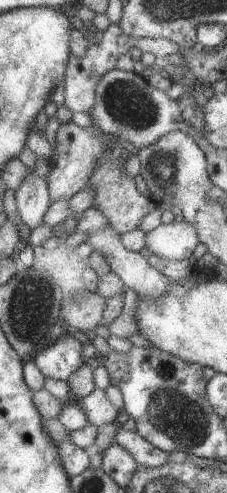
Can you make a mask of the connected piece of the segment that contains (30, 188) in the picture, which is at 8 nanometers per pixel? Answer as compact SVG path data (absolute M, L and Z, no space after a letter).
M28 176L28 180L17 190L17 207L23 222L30 228L45 223L45 216L51 207L49 184L45 178Z

